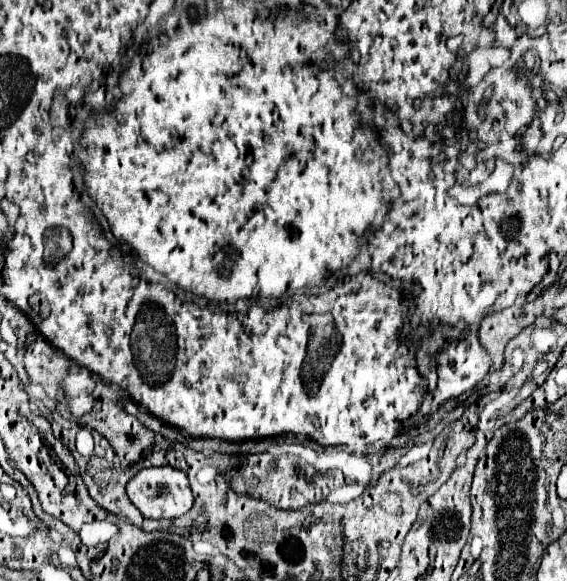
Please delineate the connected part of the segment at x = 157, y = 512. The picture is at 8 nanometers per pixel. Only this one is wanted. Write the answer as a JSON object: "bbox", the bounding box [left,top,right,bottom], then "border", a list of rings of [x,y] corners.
{"bbox":[127,466,193,520],"border":[[[149,466],[137,472],[127,484],[127,496],[141,510],[145,518],[157,518],[157,520],[161,518],[173,520],[185,514],[193,506],[193,494],[191,494],[187,474],[171,466]]]}

